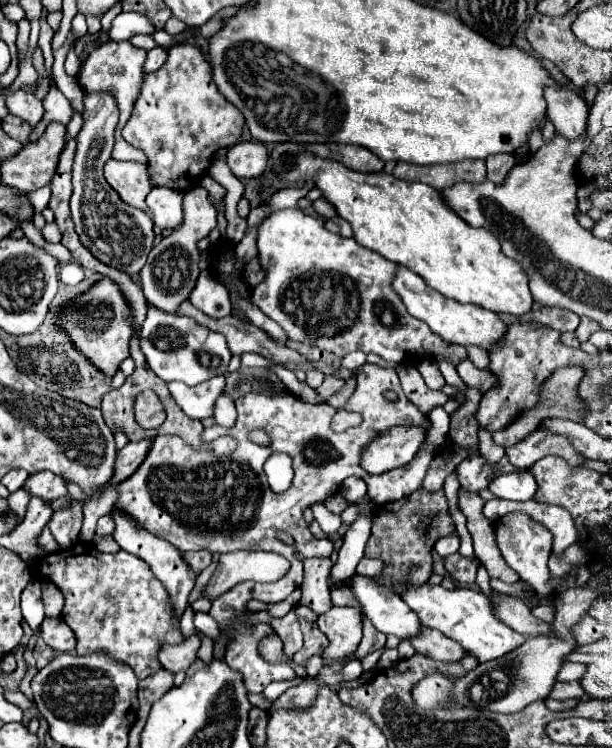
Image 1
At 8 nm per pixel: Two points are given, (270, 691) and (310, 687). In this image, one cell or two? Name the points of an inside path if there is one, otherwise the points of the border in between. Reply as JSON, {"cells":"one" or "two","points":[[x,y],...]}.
{"cells":"two","points":[[274,702],[283,692],[286,692],[290,687],[295,687],[298,686],[300,683],[303,683],[304,679]]}

